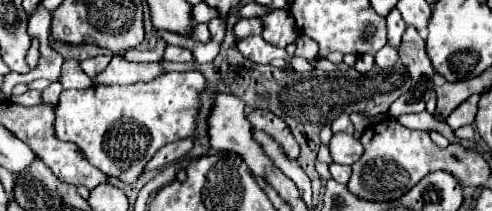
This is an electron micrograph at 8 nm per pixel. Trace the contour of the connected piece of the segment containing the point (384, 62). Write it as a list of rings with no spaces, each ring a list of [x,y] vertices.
[[[386,44],[384,48],[380,48],[380,50],[376,52],[374,58],[376,58],[376,64],[378,64],[380,68],[388,68],[388,66],[394,66],[394,64],[398,62],[398,50]]]

